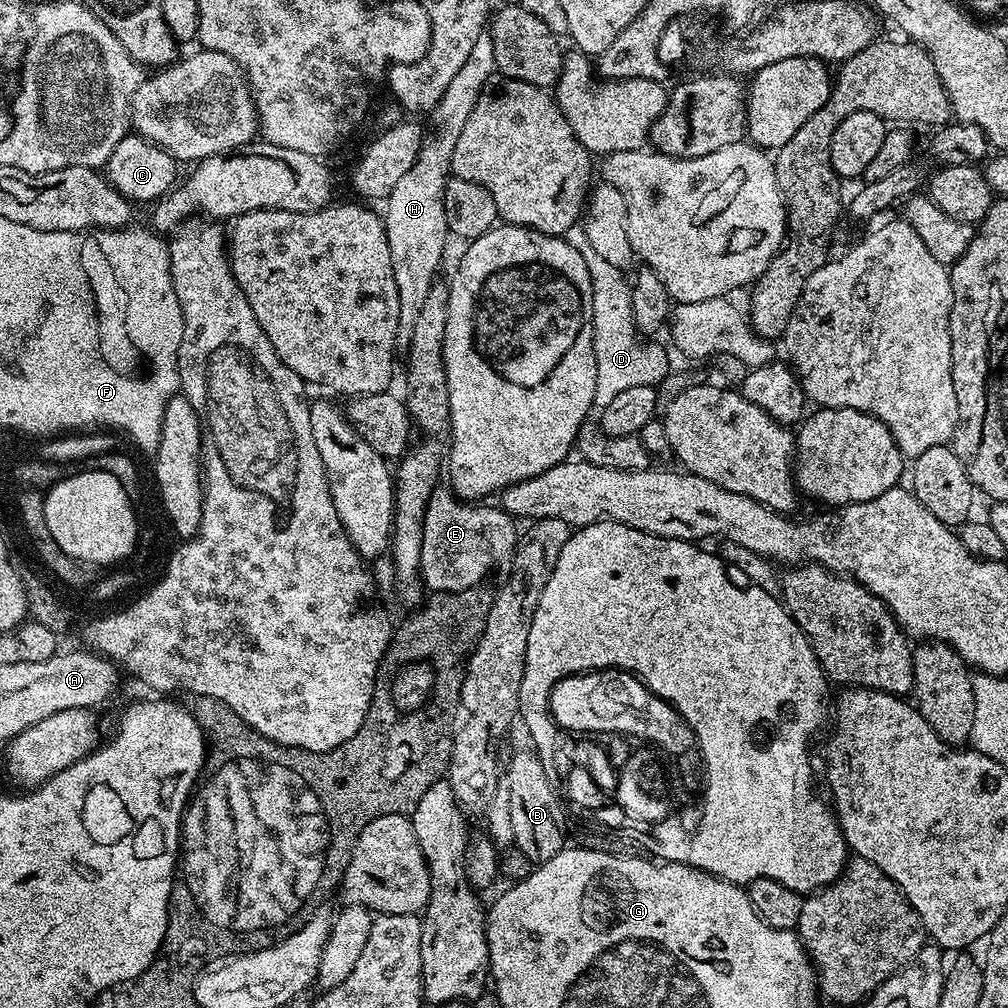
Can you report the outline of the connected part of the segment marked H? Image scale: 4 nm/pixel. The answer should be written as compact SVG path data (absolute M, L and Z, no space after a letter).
M485 34L474 42L474 50L470 50L466 62L462 62L454 78L450 78L450 84L430 113L432 133L423 137L414 166L406 170L387 198L388 209L382 212L382 219L390 246L394 286L398 286L400 329L396 335L397 345L406 346L410 342L414 321L426 303L426 294L430 294L430 286L437 283L436 274L441 271L442 250L448 232L444 191L450 179L454 146L458 146L458 134L462 134L462 126L466 126L466 118L470 118L470 110L474 110L481 89L493 79L495 72L493 46Z

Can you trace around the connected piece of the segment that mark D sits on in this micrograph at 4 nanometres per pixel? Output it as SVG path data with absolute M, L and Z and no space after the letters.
M579 223L570 226L563 234L564 240L582 254L582 262L586 262L586 270L590 270L590 286L592 287L592 337L594 338L594 358L598 366L598 382L594 386L594 405L597 409L603 409L613 401L622 390L634 386L659 385L666 373L670 371L668 364L668 352L660 344L647 344L647 339L642 338L637 331L635 320L632 317L630 280L618 266L612 266L590 246L586 238L586 230Z

